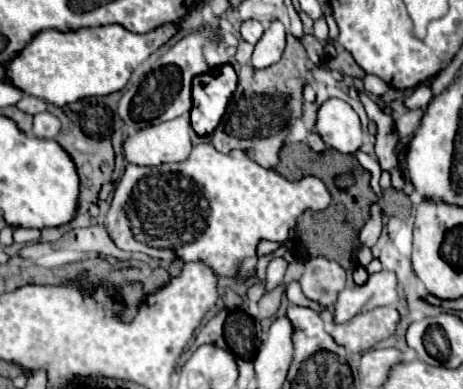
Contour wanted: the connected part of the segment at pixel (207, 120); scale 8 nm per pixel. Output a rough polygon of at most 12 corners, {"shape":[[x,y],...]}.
{"shape":[[231,64],[193,80],[191,124],[213,134],[237,88]]}

